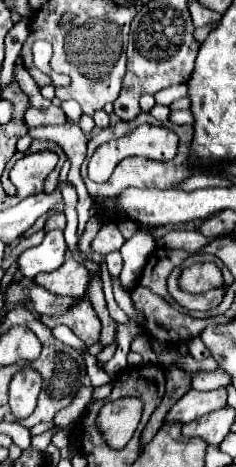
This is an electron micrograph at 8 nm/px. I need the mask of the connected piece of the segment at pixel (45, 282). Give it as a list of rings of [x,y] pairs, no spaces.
[[[67,250],[65,254],[65,262],[47,274],[39,274],[35,276],[35,282],[39,286],[45,286],[47,290],[59,294],[59,296],[71,296],[71,298],[81,298],[91,282],[91,274],[89,270],[77,262],[71,254],[71,250]]]

